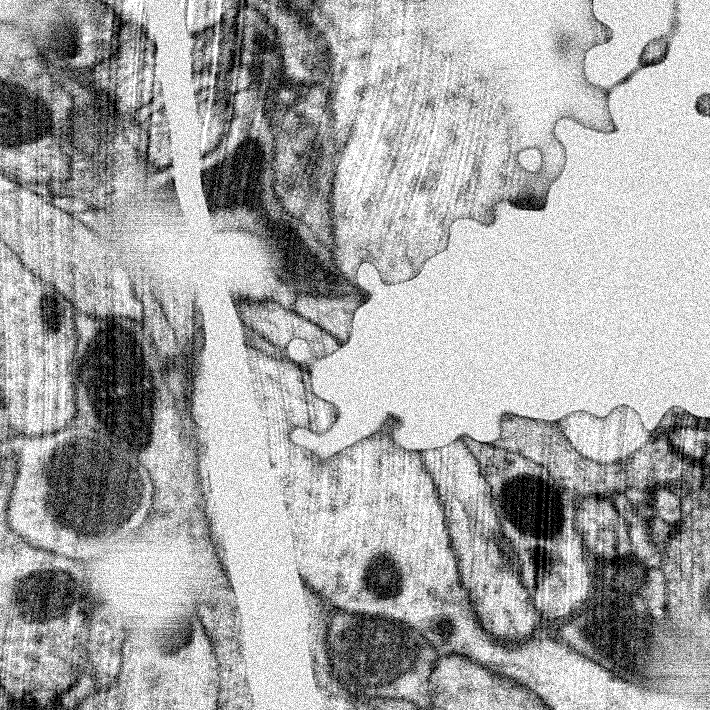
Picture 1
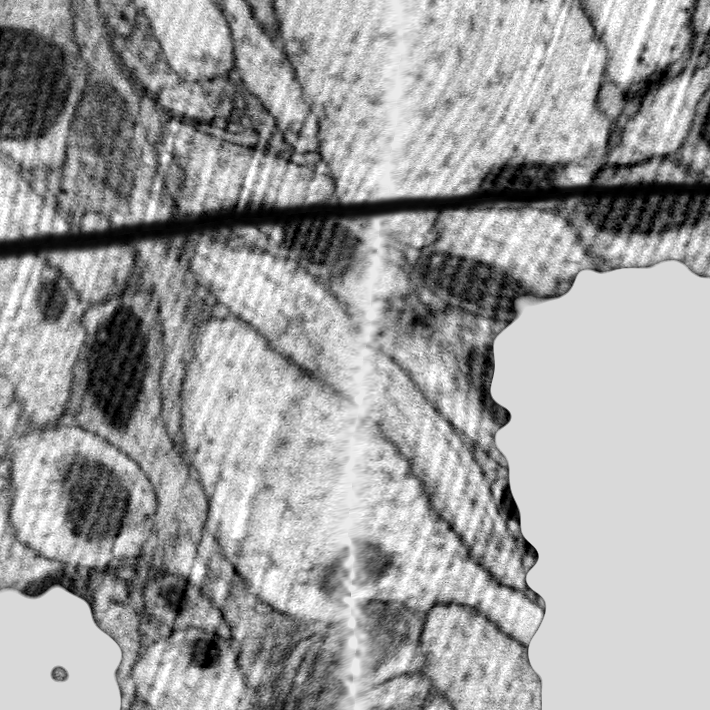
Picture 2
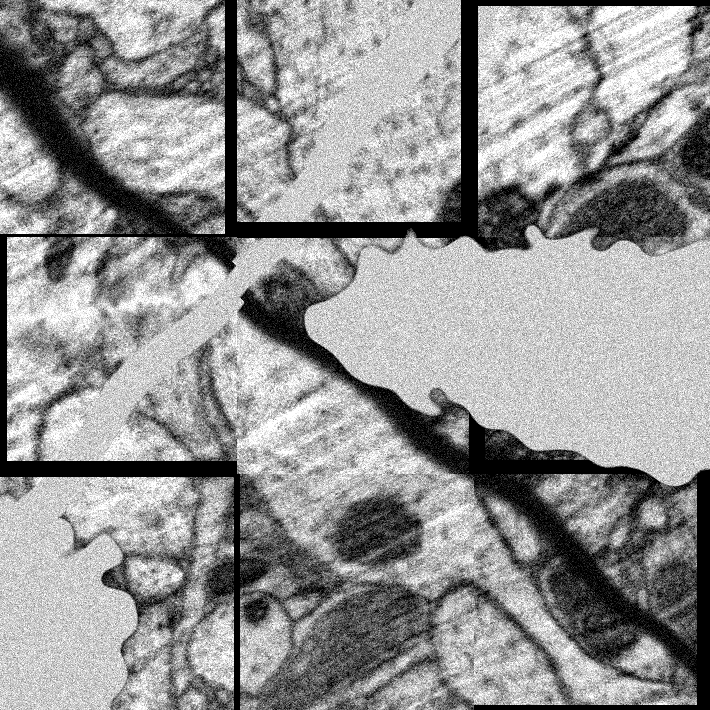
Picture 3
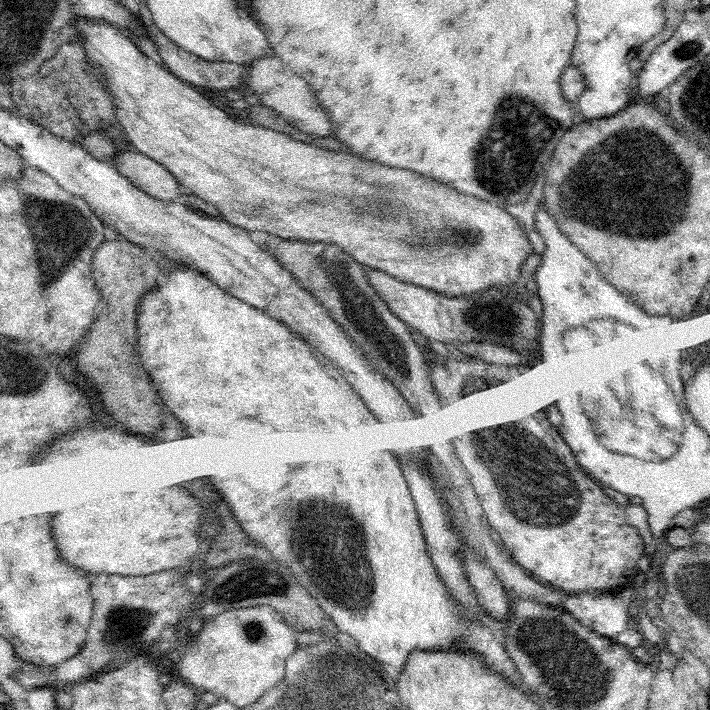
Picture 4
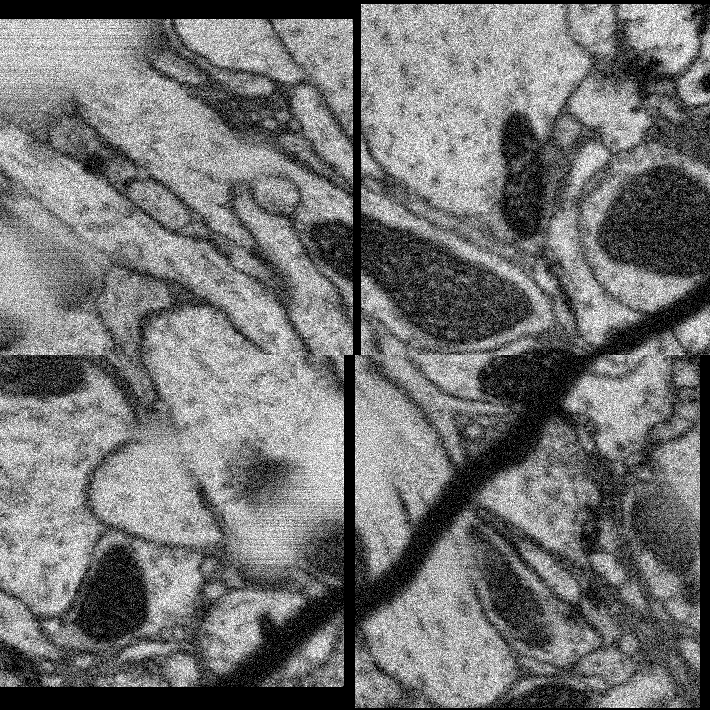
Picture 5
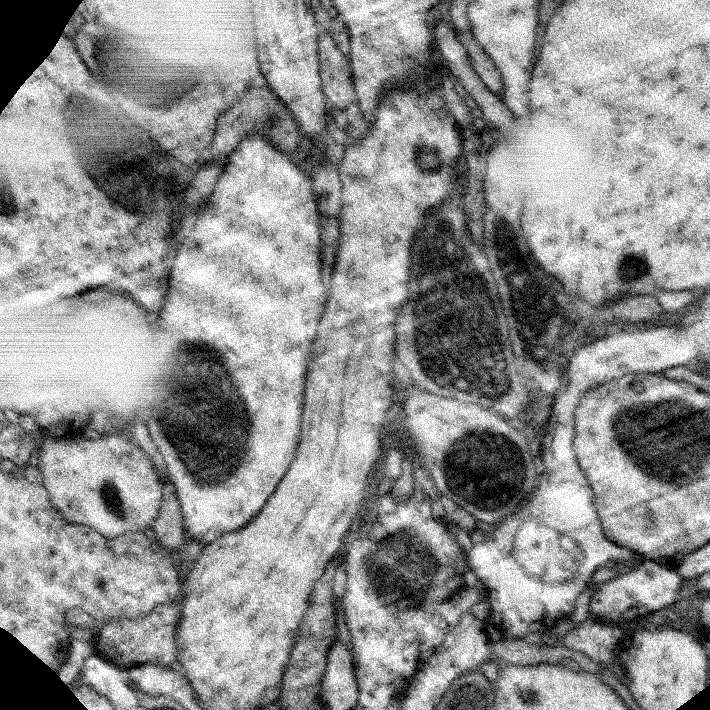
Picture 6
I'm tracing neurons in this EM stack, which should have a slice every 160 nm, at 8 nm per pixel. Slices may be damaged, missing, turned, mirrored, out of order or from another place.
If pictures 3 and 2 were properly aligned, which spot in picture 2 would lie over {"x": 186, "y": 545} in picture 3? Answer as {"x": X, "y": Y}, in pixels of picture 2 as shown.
{"x": 150, "y": 554}

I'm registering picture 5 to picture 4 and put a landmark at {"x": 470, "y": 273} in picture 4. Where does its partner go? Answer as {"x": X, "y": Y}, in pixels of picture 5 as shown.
{"x": 510, "y": 340}

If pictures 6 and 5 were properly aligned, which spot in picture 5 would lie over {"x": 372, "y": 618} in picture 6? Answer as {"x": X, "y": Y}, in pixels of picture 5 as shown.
{"x": 516, "y": 507}

